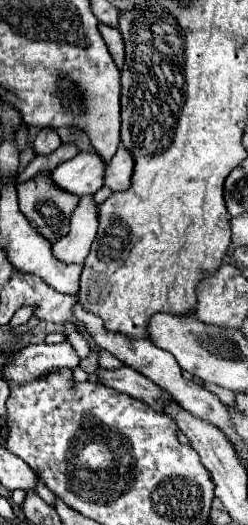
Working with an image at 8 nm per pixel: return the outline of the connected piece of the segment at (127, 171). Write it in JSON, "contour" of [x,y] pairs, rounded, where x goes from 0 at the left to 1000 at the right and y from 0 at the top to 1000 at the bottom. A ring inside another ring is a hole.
{"contour":[[[484,280],[460,295],[460,307],[444,307],[444,318],[427,318],[419,352],[435,352],[452,364],[508,364],[524,356],[532,330],[540,299],[508,280]]]}

